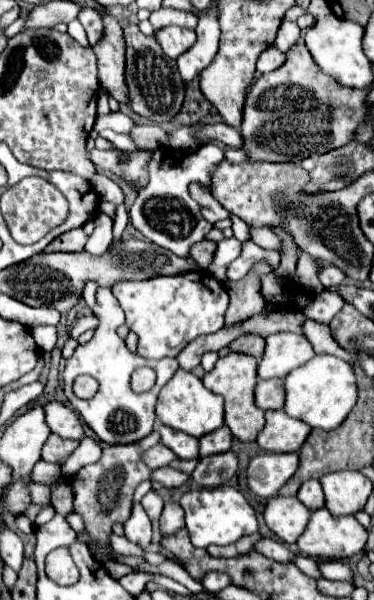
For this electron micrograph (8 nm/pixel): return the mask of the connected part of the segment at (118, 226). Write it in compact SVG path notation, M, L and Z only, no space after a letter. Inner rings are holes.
M119 205L119 207L115 209L115 219L113 219L113 243L115 243L115 241L121 241L127 223L129 223L127 209L125 205Z

